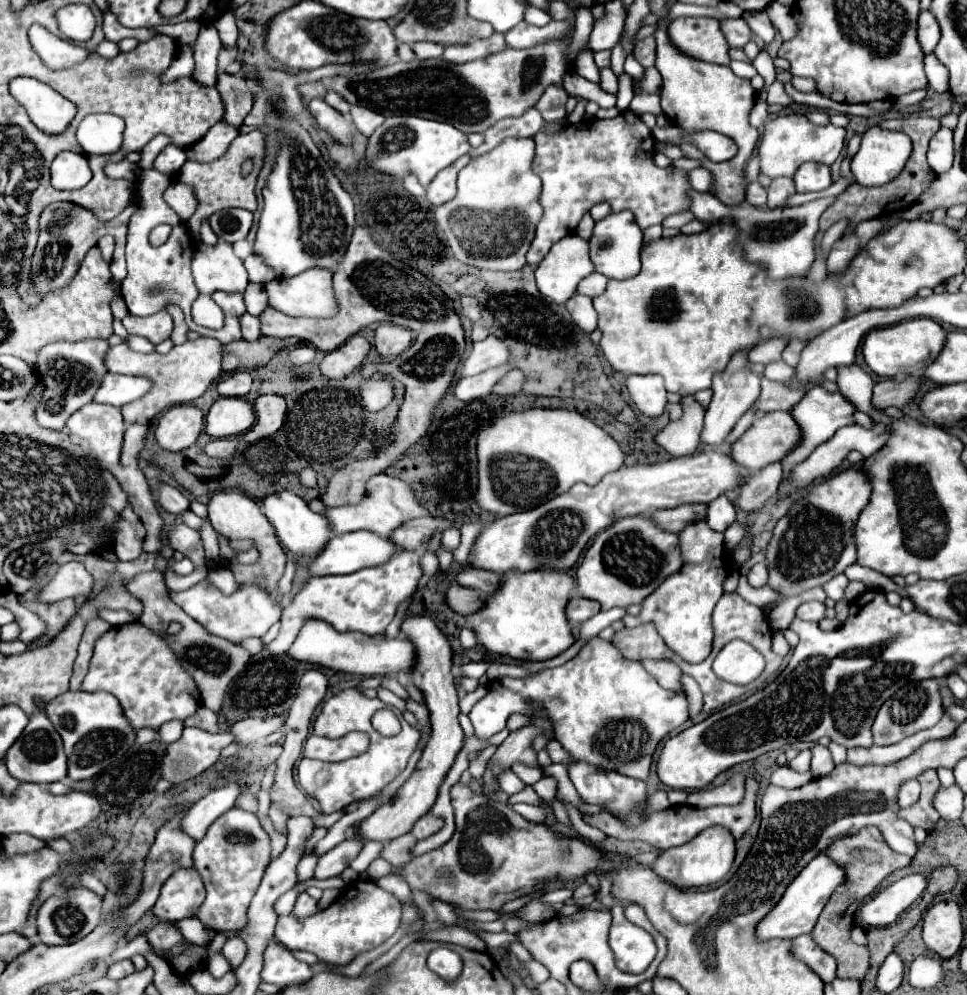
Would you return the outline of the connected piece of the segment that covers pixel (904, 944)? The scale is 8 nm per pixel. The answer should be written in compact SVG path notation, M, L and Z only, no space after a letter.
M909 933L909 935L901 941L901 945L897 945L895 951L901 953L901 957L903 957L903 961L905 961L905 969L911 965L911 961L913 961L915 957L919 957L919 955L929 955L929 953L931 953L931 951L923 945L923 939L919 937L919 933Z

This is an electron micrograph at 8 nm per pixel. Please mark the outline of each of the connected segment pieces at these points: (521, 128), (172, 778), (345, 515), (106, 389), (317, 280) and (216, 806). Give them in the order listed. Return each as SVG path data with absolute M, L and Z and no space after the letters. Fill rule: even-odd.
M537 107L527 109L521 117L505 117L485 131L483 145L473 149L469 155L471 157L483 155L483 153L491 151L493 147L497 147L507 137L533 137L541 129L541 125L543 125L543 117L537 111Z
M185 727L181 739L167 747L167 755L161 763L161 779L177 785L201 775L219 759L219 751L233 739L229 731L207 733L197 727Z
M377 475L369 481L369 497L365 497L361 505L349 505L349 507L337 507L337 509L329 507L325 515L329 517L329 521L333 521L333 531L337 535L365 529L365 531L373 531L373 533L381 533L383 537L389 537L405 521L415 517L425 517L429 515L429 511L419 503L413 487L401 479L391 479L389 475Z
M107 373L105 381L101 383L101 389L95 393L95 401L107 403L113 407L123 407L143 397L151 387L153 387L153 381L149 377Z
M309 269L291 279L277 279L265 289L269 303L293 317L327 317L333 313L333 281L325 269Z
M229 783L223 789L215 789L209 795L205 795L201 801L197 801L191 809L187 809L187 813L183 815L179 829L183 833L187 833L189 837L193 837L195 841L201 841L207 827L225 811L229 811L235 803L235 799L239 797L241 787L237 783Z

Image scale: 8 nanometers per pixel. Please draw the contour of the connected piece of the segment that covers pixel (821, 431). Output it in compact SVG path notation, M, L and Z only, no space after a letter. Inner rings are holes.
M815 385L815 387L801 399L801 403L791 409L793 419L797 419L797 425L799 425L801 431L803 431L803 439L801 439L801 443L797 445L797 449L793 449L793 453L789 453L789 457L785 457L785 459L781 461L783 469L789 469L789 465L795 465L797 461L803 461L805 457L809 457L809 453L811 453L817 445L829 441L829 439L835 435L837 429L841 429L841 427L845 427L845 425L853 425L853 423L855 423L853 413L855 413L855 407L853 407L839 391L829 393L829 391L825 391L823 387L817 387L817 385Z

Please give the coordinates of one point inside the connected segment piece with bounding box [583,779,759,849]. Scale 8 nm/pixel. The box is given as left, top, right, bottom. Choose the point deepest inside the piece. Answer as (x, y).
(671, 827)

